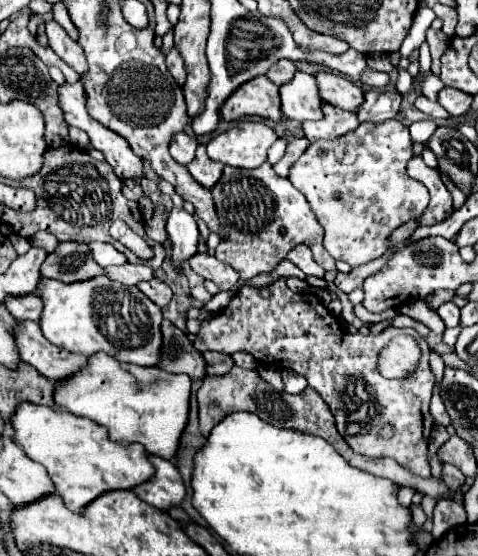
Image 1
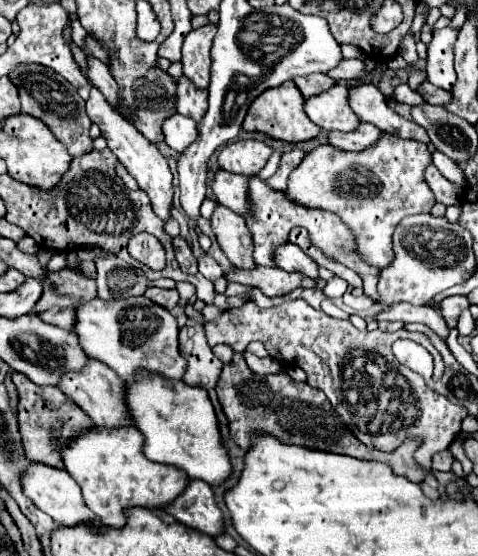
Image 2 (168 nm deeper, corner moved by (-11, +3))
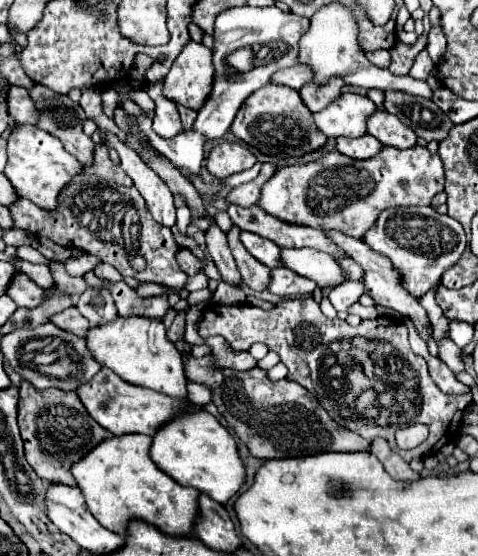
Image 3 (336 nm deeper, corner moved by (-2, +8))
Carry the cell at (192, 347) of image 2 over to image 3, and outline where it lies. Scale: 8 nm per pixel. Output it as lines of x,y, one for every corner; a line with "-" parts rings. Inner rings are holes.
188,382
188,400
192,404
200,404
206,406
212,402
212,392
205,385

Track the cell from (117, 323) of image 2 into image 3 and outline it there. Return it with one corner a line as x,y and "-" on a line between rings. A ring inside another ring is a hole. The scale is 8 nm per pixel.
118,318
106,326
90,328
86,344
102,366
114,370
126,382
168,394
172,398
188,396
182,356
166,338
166,328
162,322
150,318

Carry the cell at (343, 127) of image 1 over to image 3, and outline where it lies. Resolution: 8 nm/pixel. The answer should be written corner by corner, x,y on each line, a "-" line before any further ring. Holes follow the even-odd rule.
366,134
364,138
338,138
336,148
338,152
342,152
348,158
366,160
366,158
376,156
384,146
374,136

